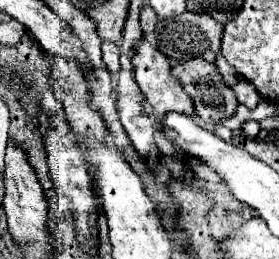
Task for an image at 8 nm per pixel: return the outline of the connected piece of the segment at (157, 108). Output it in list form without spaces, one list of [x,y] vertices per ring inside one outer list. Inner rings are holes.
[[[139,38],[139,42],[135,44],[133,48],[133,56],[131,56],[131,64],[133,64],[133,76],[135,76],[135,82],[141,90],[141,94],[145,96],[145,100],[149,102],[149,106],[153,108],[153,116],[157,120],[163,120],[165,112],[181,112],[185,116],[191,116],[195,118],[195,112],[191,108],[191,100],[187,100],[187,94],[181,90],[181,84],[171,76],[169,68],[171,68],[171,62],[169,58],[165,58],[157,48],[153,48],[147,38]]]

